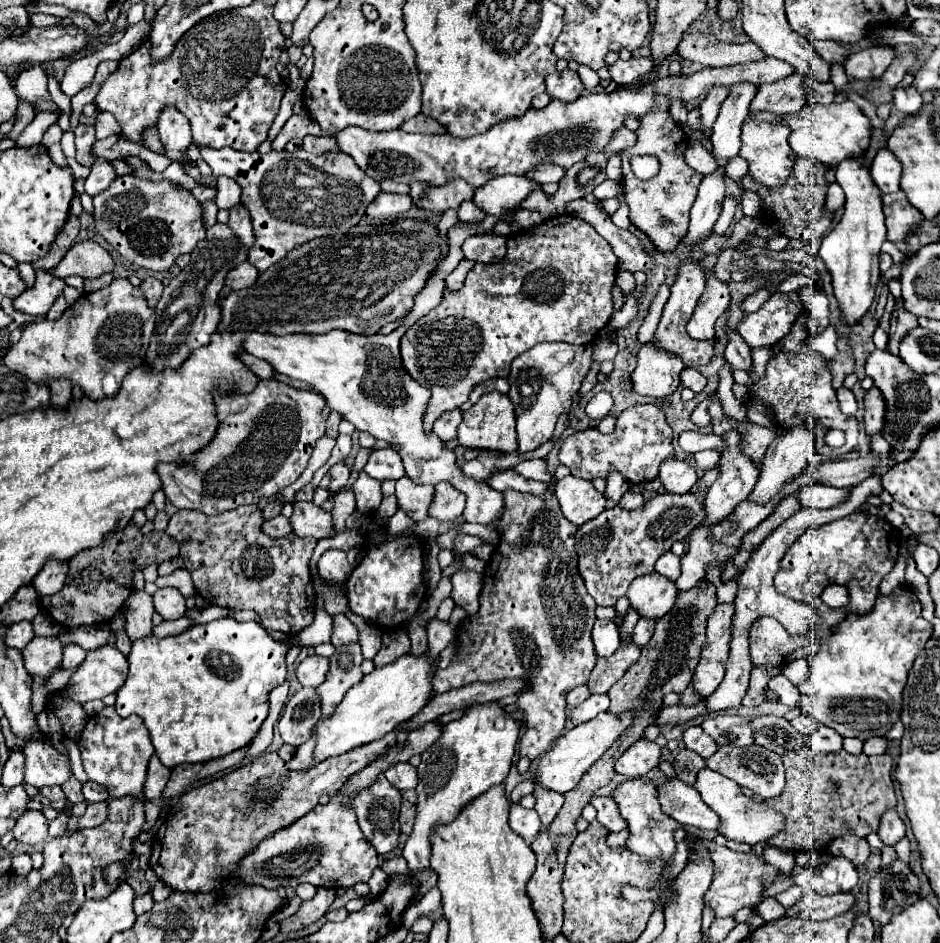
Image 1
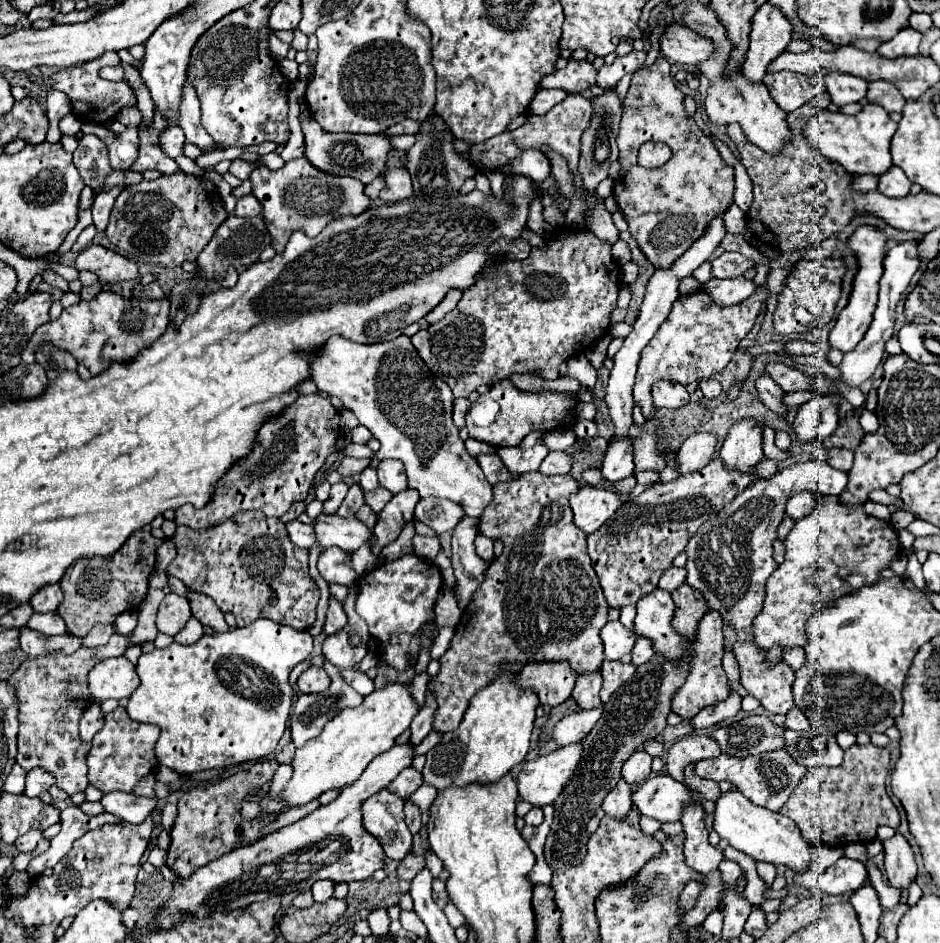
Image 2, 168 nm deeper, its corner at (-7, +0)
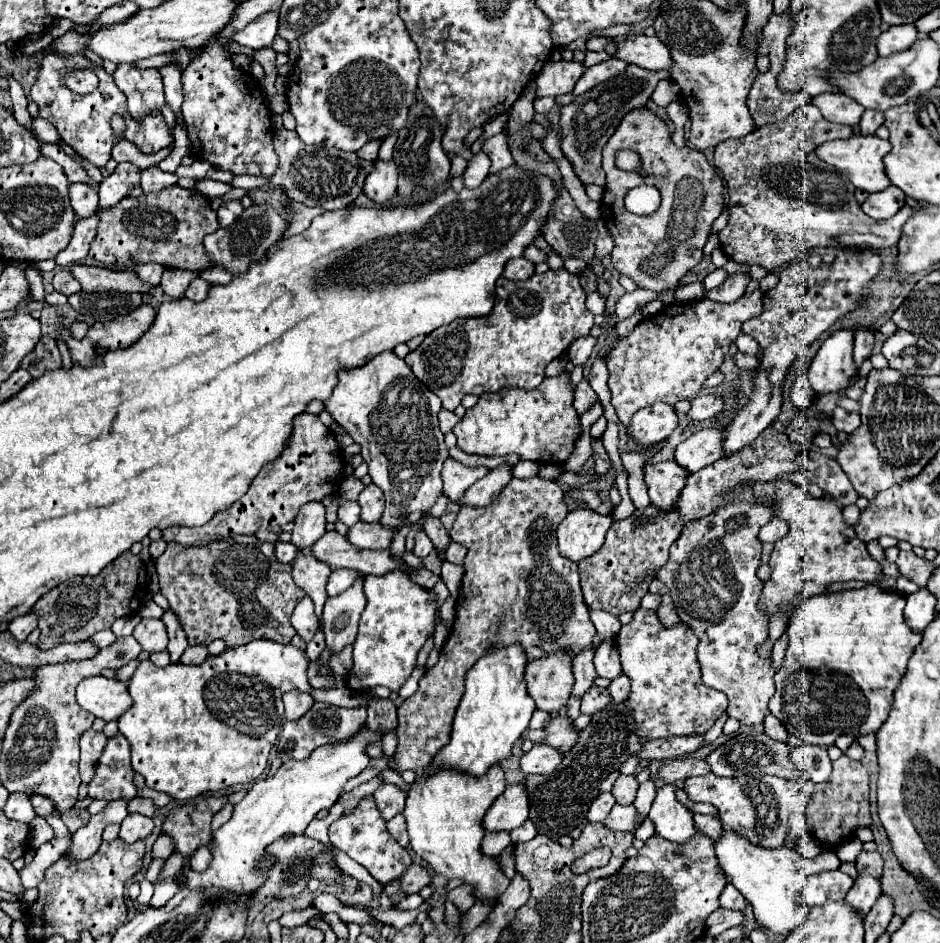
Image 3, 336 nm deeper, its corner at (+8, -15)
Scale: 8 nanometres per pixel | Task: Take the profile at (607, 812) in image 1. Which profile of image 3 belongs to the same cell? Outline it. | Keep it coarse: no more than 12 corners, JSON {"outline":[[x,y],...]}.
{"outline":[[610,792],[590,804],[588,822],[602,822],[612,810],[614,796]]}

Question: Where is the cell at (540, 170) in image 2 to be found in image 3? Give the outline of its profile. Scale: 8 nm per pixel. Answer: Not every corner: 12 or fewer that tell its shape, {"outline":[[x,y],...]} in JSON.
{"outline":[[506,134],[486,138],[492,174],[514,164]]}

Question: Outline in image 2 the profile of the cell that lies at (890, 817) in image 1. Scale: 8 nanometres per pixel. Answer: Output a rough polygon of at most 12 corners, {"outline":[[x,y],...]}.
{"outline":[[897,831],[883,843],[889,885],[909,887],[915,853]]}

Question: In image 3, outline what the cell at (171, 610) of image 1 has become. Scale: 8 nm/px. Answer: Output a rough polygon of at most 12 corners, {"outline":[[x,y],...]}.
{"outline":[[142,618],[132,636],[144,652],[162,652],[168,644],[162,620]]}

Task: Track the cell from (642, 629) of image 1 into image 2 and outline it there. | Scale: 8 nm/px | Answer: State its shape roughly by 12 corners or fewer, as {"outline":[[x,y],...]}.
{"outline":[[637,635],[633,665],[647,663],[655,653],[653,641]]}

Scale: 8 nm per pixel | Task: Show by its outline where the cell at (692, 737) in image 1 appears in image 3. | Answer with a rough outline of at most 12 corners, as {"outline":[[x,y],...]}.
{"outline":[[676,758],[658,772],[660,782],[684,782],[704,776],[710,764],[698,758]]}

